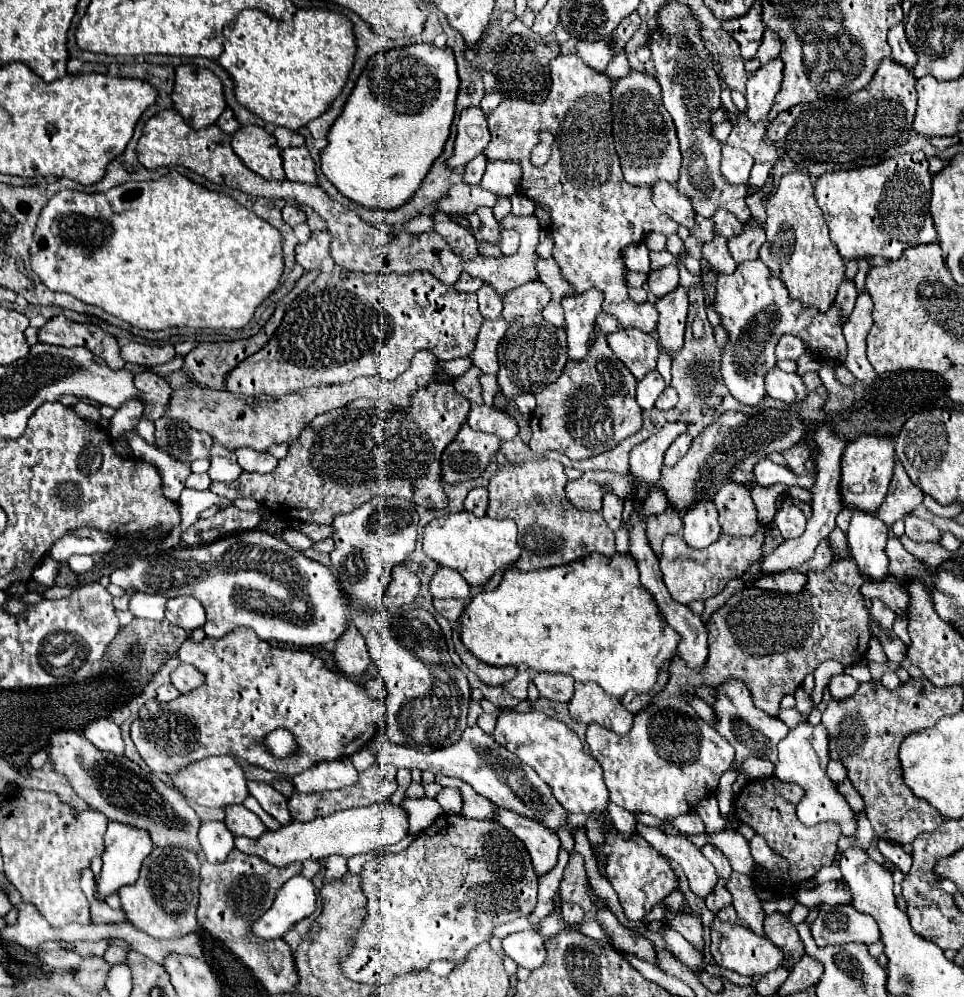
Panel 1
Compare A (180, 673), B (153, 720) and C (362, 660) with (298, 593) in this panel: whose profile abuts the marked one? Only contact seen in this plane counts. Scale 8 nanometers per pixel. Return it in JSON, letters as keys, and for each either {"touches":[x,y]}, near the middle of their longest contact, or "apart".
{"A":"apart","B":{"touches":[237,627]},"C":{"touches":[342,632]}}

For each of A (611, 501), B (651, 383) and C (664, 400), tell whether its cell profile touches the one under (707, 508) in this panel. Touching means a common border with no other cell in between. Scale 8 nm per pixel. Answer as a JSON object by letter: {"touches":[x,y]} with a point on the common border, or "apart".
{"A":"apart","B":"apart","C":"apart"}

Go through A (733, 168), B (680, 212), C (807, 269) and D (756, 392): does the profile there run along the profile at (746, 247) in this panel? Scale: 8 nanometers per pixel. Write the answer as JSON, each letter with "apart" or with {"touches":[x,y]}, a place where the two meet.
{"A":"apart","B":"apart","C":{"touches":[764,241]},"D":{"touches":[748,260]}}

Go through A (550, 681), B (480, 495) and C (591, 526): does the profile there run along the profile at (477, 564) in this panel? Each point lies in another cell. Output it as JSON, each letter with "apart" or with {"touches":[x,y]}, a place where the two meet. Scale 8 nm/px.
{"A":"apart","B":{"touches":[474,514]},"C":{"touches":[517,532]}}

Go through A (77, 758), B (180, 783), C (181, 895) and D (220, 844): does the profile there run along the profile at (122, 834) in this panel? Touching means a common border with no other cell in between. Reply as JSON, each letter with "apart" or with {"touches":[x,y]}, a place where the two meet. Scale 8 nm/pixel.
{"A":{"touches":[135,827]},"B":"apart","C":{"touches":[139,871]},"D":"apart"}

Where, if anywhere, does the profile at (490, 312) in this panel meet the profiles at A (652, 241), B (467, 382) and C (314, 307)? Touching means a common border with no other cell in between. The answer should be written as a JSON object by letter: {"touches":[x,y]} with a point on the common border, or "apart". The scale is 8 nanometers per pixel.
{"A":"apart","B":"apart","C":{"touches":[477,306]}}

